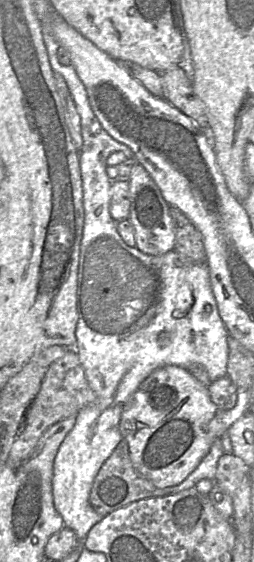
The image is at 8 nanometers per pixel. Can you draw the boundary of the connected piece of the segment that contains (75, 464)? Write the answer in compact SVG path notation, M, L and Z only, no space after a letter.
M45 21L42 24L42 34L43 34L43 41L44 45L47 51L48 60L51 66L51 69L53 72L56 72L60 74L63 79L65 80L65 83L68 87L68 90L71 94L71 97L73 99L73 102L75 104L76 110L80 116L81 119L81 132L82 132L82 138L83 138L83 145L79 151L79 163L80 163L80 171L81 171L81 177L82 177L82 188L83 188L83 207L84 207L84 227L83 227L83 235L80 245L80 251L79 251L79 259L78 259L78 270L77 270L77 289L76 289L76 297L77 297L77 313L78 313L78 321L76 326L76 345L75 345L75 351L77 352L80 362L82 364L82 367L85 372L86 379L92 389L92 391L95 394L95 402L87 407L84 407L76 417L76 422L72 428L72 430L68 433L68 435L63 440L57 455L55 457L54 461L54 475L53 475L53 497L54 497L54 505L59 514L62 516L64 520L64 527L67 527L74 531L76 536L80 541L83 541L90 530L99 523L104 517L98 514L91 506L89 502L89 496L90 491L94 482L94 479L96 475L98 474L99 470L101 469L102 465L105 463L105 461L111 456L117 445L123 440L123 437L120 432L119 423L121 419L122 412L125 408L125 406L129 403L131 400L133 394L138 389L140 384L156 369L161 368L163 366L167 365L175 365L180 366L185 369L188 369L191 365L197 364L201 365L210 380L210 382L215 381L221 377L224 377L227 375L227 362L228 362L228 338L229 333L225 327L224 322L222 321L219 312L217 303L212 291L209 272L207 269L207 266L205 263L193 263L178 254L175 251L167 252L163 255L159 256L153 256L148 255L143 252L141 252L136 246L130 247L126 245L126 243L122 240L121 236L119 235L117 229L116 229L116 222L112 219L110 212L109 212L109 206L110 206L110 187L112 181L108 178L106 174L106 160L108 156L116 151L123 152L127 159L134 158L134 153L131 151L131 149L126 146L123 143L120 143L119 141L112 138L107 131L102 127L101 123L93 113L88 97L86 89L79 79L74 67L72 65L61 65L58 62L57 59L57 50L60 47L59 43L55 40L53 37L51 31L50 31L50 25L48 21Z

